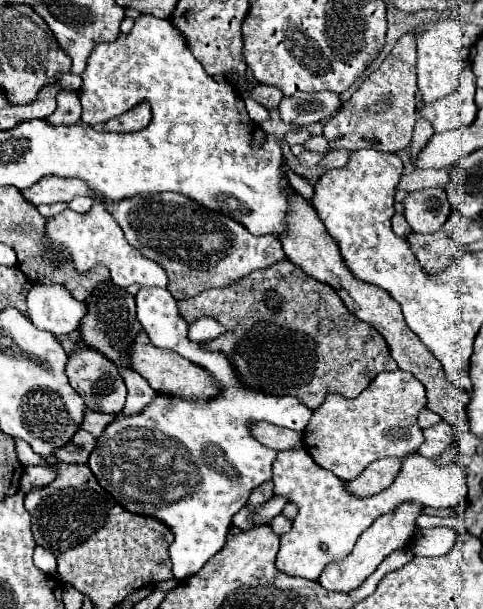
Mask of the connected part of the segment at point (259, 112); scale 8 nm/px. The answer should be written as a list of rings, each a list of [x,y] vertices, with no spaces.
[[[243,97],[243,101],[245,101],[245,105],[247,105],[247,113],[249,113],[249,117],[251,117],[257,125],[261,125],[261,123],[267,121],[267,119],[271,119],[269,111],[267,111],[265,107],[261,107],[255,99],[251,99],[251,97]]]

